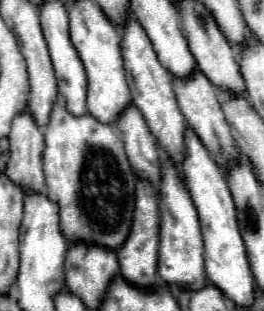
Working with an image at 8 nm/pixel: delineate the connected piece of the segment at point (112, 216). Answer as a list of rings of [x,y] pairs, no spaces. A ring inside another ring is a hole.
[[[59,100],[51,112],[49,124],[43,128],[45,134],[45,150],[43,150],[43,172],[47,184],[47,196],[51,202],[59,206],[61,230],[65,230],[65,238],[69,242],[89,242],[93,246],[109,246],[109,250],[119,250],[133,224],[135,210],[135,184],[137,176],[129,166],[121,132],[115,126],[101,124],[93,116],[71,116],[65,110],[65,102]]]

